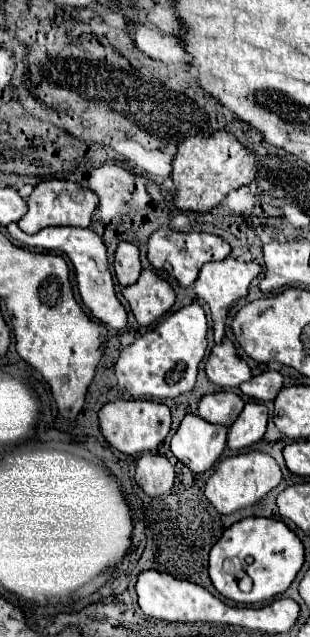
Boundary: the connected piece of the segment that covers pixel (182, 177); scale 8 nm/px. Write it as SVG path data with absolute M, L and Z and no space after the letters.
M218 130L212 136L190 136L186 138L174 156L172 180L176 184L174 204L182 210L208 212L214 208L230 190L250 184L256 178L256 158L242 146L234 134Z

